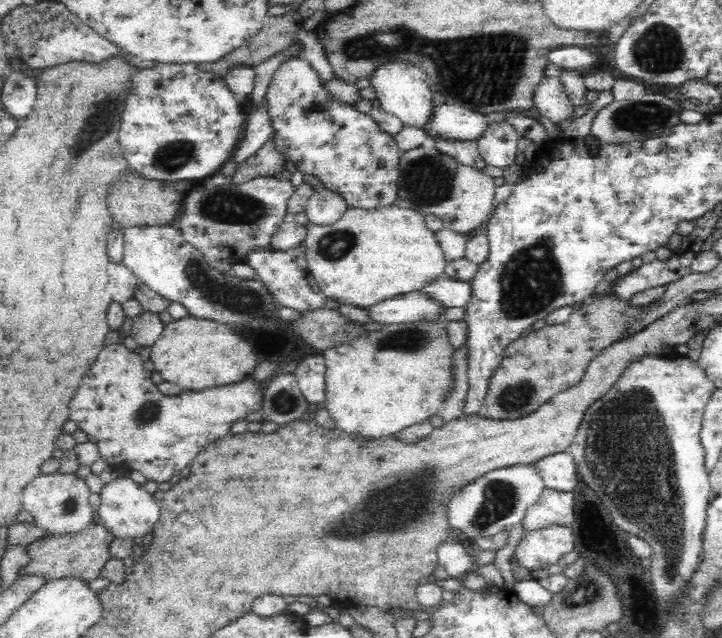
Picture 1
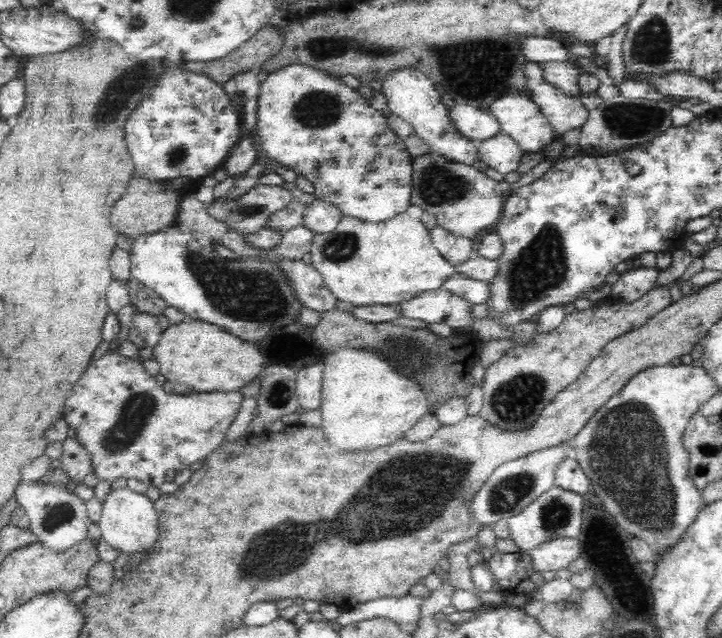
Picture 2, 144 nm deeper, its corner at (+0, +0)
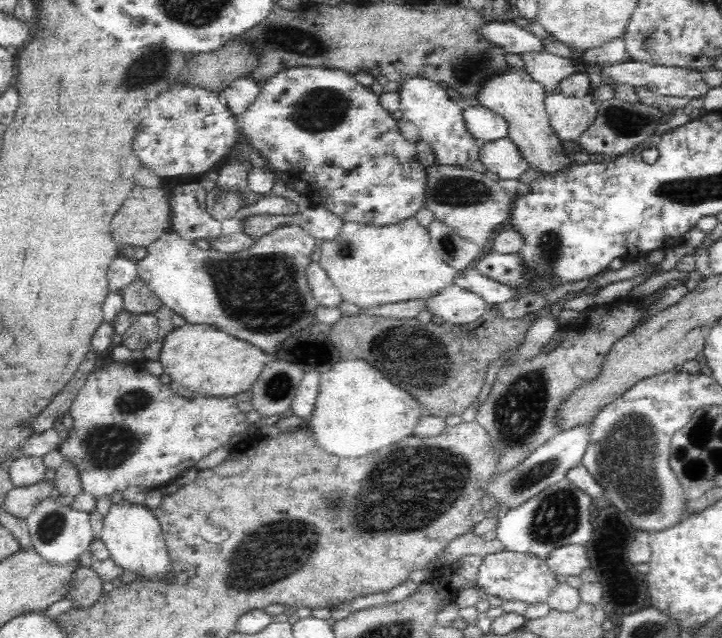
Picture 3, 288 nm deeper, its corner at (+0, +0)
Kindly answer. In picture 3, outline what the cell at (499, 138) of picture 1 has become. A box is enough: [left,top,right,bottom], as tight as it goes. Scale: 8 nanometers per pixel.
[480,138,530,180]

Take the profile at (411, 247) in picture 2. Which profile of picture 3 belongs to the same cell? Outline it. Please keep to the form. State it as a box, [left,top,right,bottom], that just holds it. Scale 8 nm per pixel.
[318,218,456,308]

